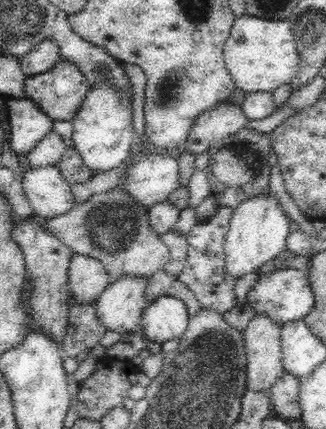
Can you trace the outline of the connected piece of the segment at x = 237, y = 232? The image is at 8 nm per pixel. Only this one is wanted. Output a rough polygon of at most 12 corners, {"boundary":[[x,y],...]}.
{"boundary":[[272,194],[234,208],[224,276],[239,282],[287,247]]}

